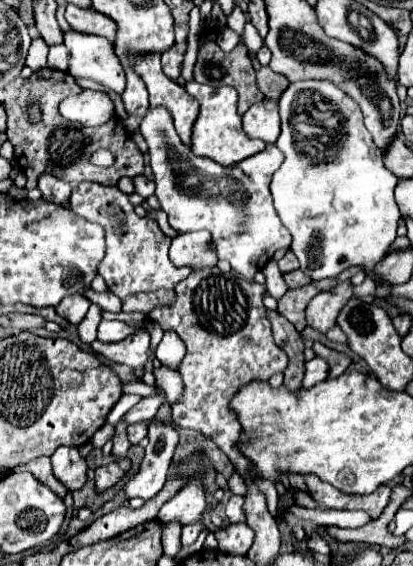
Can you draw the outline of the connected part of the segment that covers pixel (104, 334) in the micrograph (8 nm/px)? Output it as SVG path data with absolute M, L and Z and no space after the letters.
M101 320L97 340L101 340L101 342L119 342L121 338L127 338L127 336L131 336L135 332L139 332L139 328L129 326L125 322L107 322L107 320Z

